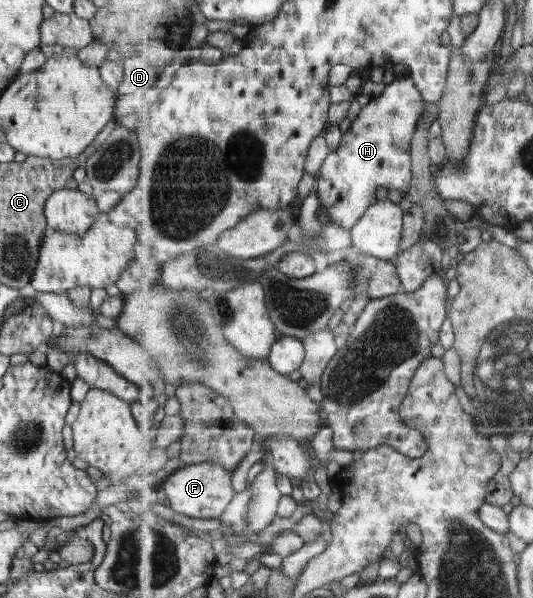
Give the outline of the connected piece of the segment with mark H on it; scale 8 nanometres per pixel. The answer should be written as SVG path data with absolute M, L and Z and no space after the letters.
M413 76L403 80L395 79L378 99L371 98L371 102L363 108L360 116L352 123L350 133L344 137L342 146L332 151L318 176L319 188L317 191L339 226L352 231L369 208L377 204L380 186L397 189L405 198L408 198L415 175L412 140L416 136L418 122L425 116L427 105L428 100L424 97Z

